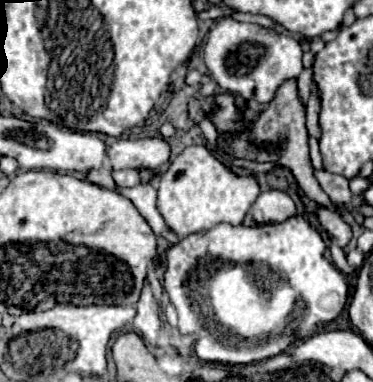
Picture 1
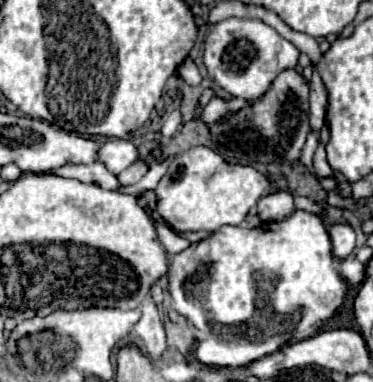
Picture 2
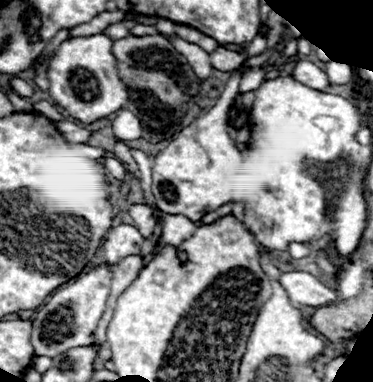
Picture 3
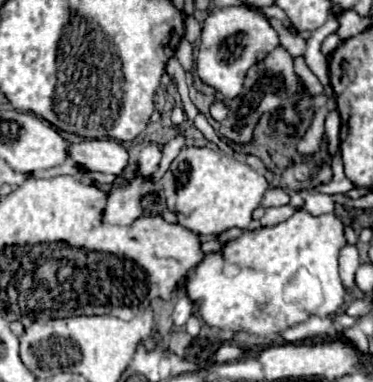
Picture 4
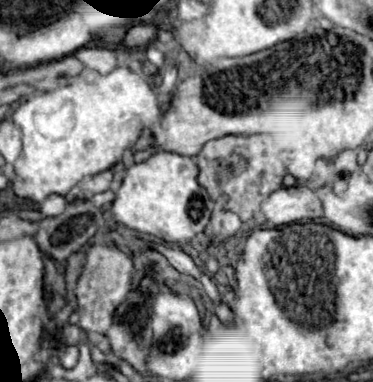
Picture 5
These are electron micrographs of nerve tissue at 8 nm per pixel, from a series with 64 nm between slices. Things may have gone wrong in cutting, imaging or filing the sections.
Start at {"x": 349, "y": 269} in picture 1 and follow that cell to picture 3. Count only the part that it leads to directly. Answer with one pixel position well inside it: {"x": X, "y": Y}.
{"x": 340, "y": 70}

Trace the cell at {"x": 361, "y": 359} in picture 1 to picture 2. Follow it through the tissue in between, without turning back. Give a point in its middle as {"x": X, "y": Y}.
{"x": 343, "y": 351}

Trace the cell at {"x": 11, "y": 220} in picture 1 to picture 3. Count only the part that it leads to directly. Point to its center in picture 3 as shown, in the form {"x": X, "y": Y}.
{"x": 179, "y": 333}

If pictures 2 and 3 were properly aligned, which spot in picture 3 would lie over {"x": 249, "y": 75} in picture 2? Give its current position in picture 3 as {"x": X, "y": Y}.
{"x": 111, "y": 83}

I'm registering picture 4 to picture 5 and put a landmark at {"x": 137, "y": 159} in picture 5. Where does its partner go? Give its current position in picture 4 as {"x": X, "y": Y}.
{"x": 233, "y": 232}

